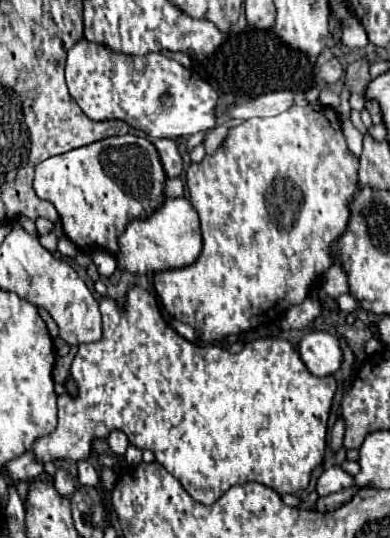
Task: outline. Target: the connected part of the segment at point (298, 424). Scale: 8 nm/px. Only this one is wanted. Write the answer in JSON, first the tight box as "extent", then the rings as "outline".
{"extent":[30,286,336,504],"outline":[[[140,286],[130,288],[130,292],[126,294],[126,310],[118,310],[114,300],[102,300],[100,302],[100,312],[102,312],[102,338],[98,342],[92,344],[80,344],[76,360],[72,362],[72,378],[76,378],[76,386],[78,386],[78,396],[72,398],[68,394],[58,398],[58,426],[52,434],[42,436],[38,440],[34,440],[34,444],[30,446],[30,450],[34,452],[34,458],[40,464],[46,462],[54,462],[54,460],[82,460],[90,456],[92,450],[92,440],[96,438],[108,438],[110,430],[122,430],[128,434],[130,444],[138,446],[140,450],[148,448],[154,452],[156,460],[176,478],[180,480],[182,488],[200,504],[214,504],[228,488],[238,486],[238,484],[246,484],[246,482],[260,482],[272,490],[276,490],[278,494],[294,494],[300,490],[308,488],[310,482],[310,474],[312,470],[322,464],[324,458],[324,446],[326,446],[326,424],[328,424],[328,414],[330,414],[330,404],[332,404],[332,396],[336,392],[336,380],[332,376],[324,376],[318,378],[314,374],[308,372],[308,368],[304,366],[304,362],[300,360],[296,348],[288,342],[288,340],[280,340],[280,338],[260,338],[254,340],[250,344],[244,346],[242,352],[232,354],[222,346],[216,344],[194,344],[188,342],[186,338],[182,338],[172,326],[168,326],[158,310],[158,302],[156,298],[146,292]]]}

